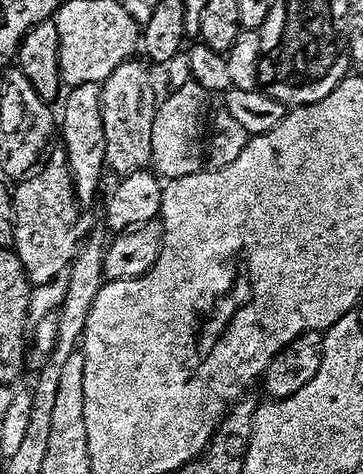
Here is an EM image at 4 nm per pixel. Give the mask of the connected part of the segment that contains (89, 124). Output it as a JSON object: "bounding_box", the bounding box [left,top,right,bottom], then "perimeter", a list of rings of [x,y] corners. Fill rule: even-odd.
{"bounding_box":[60,83,105,206],"perimeter":[[[80,83],[73,85],[67,92],[69,92],[64,102],[64,112],[62,118],[60,117],[60,135],[64,140],[62,145],[65,153],[65,159],[68,162],[68,167],[72,172],[72,187],[75,190],[77,203],[85,206],[84,204],[90,203],[100,184],[102,170],[105,169],[105,128],[102,124],[101,116],[101,85],[96,83]]]}

